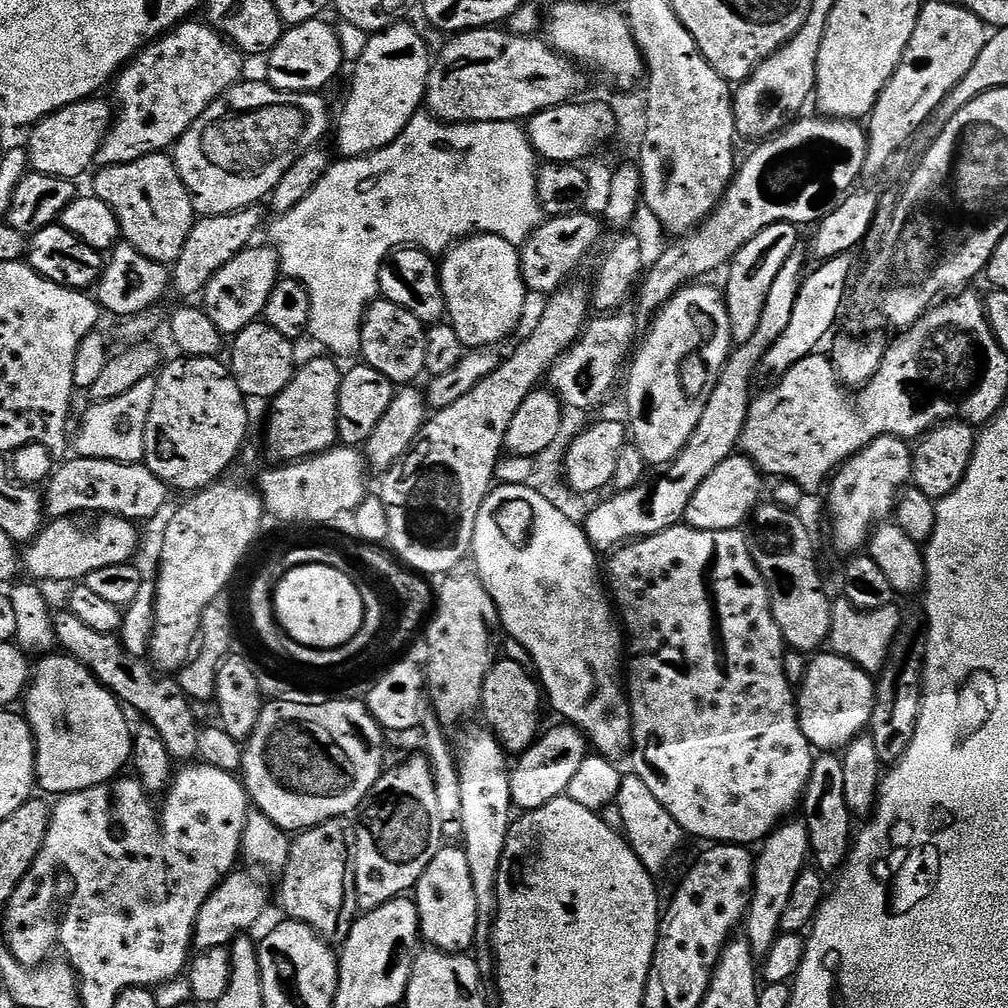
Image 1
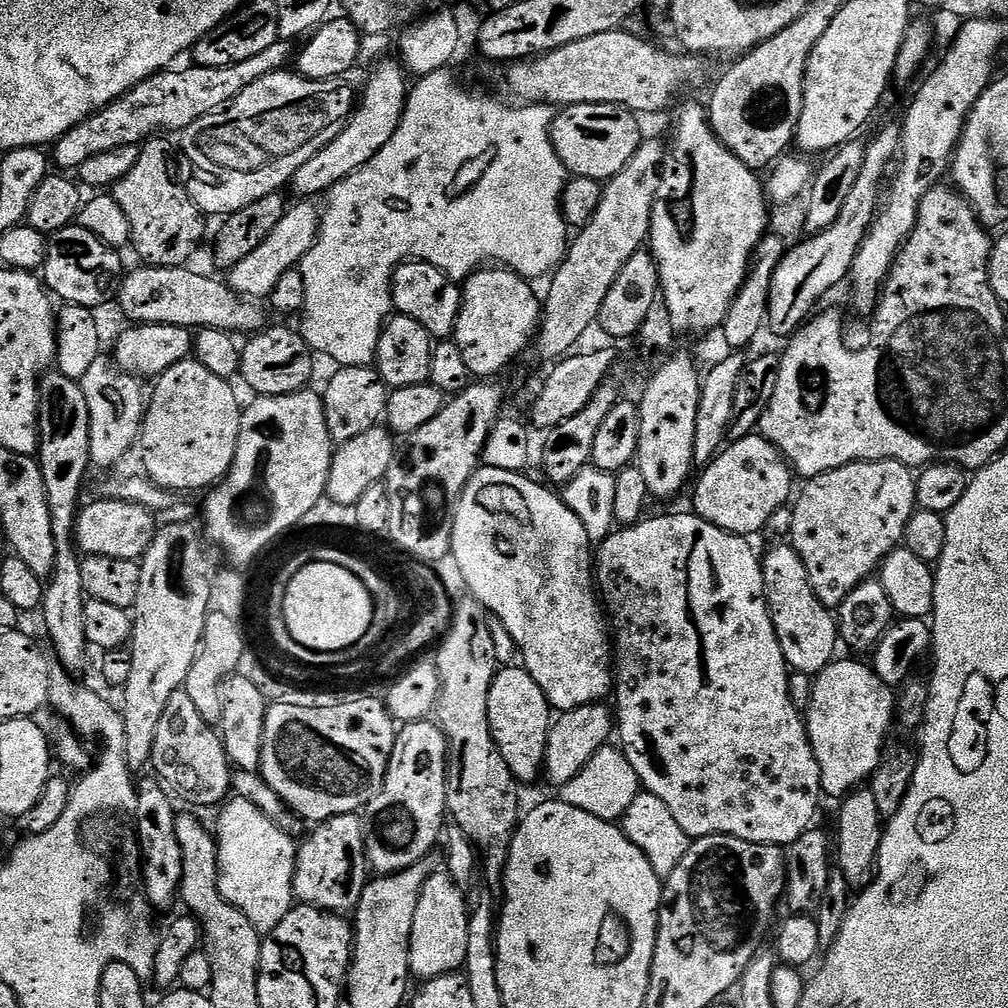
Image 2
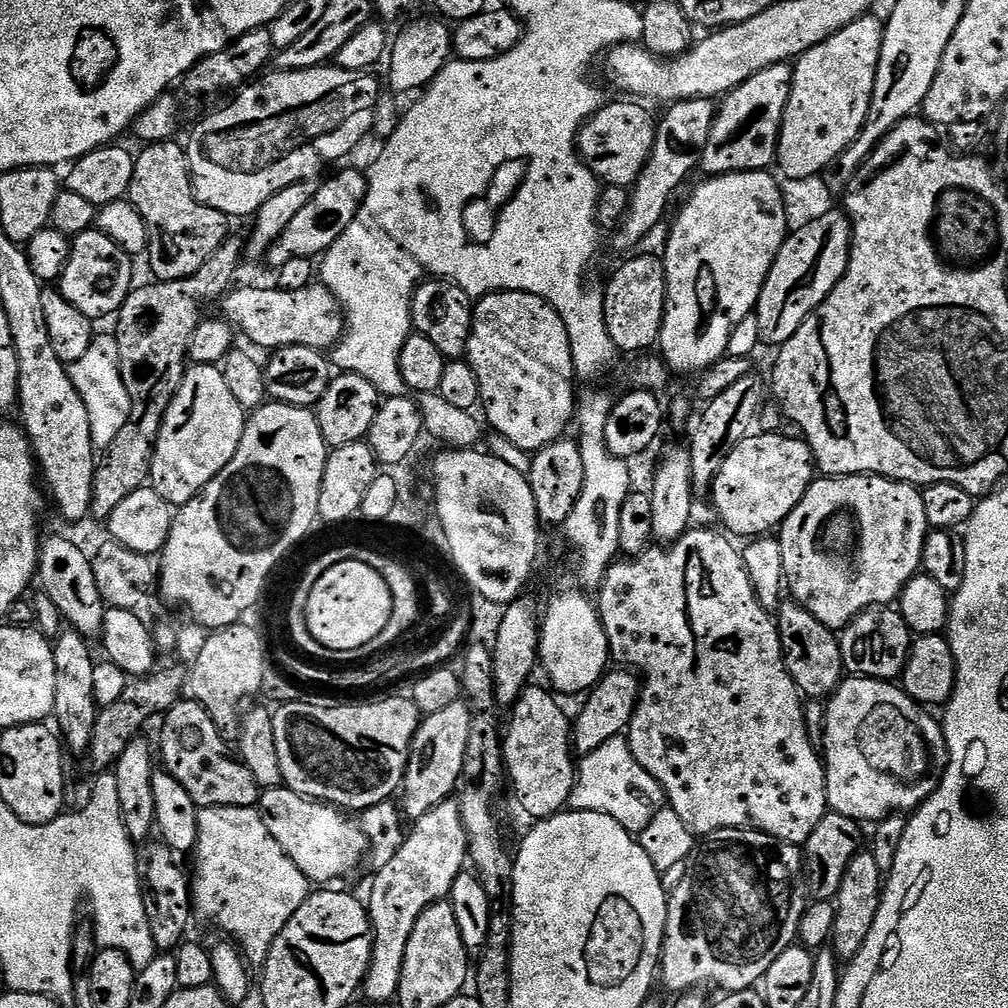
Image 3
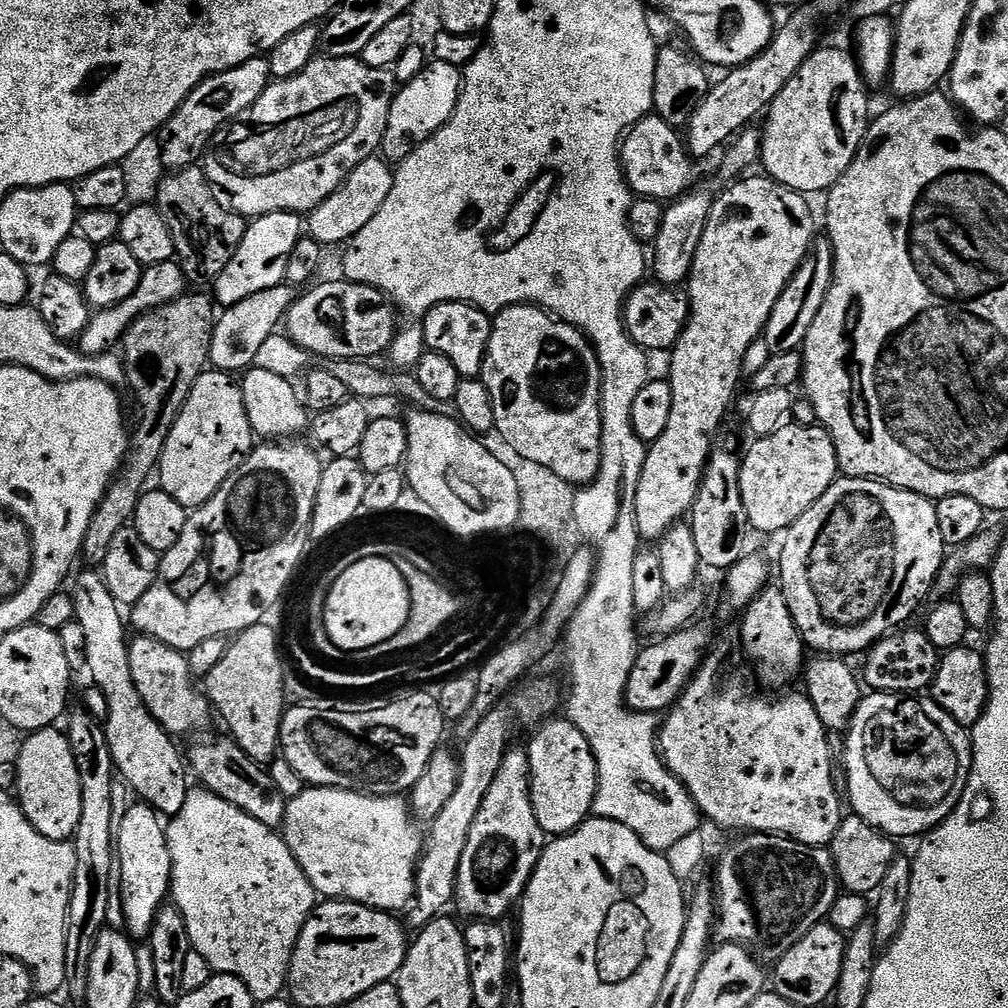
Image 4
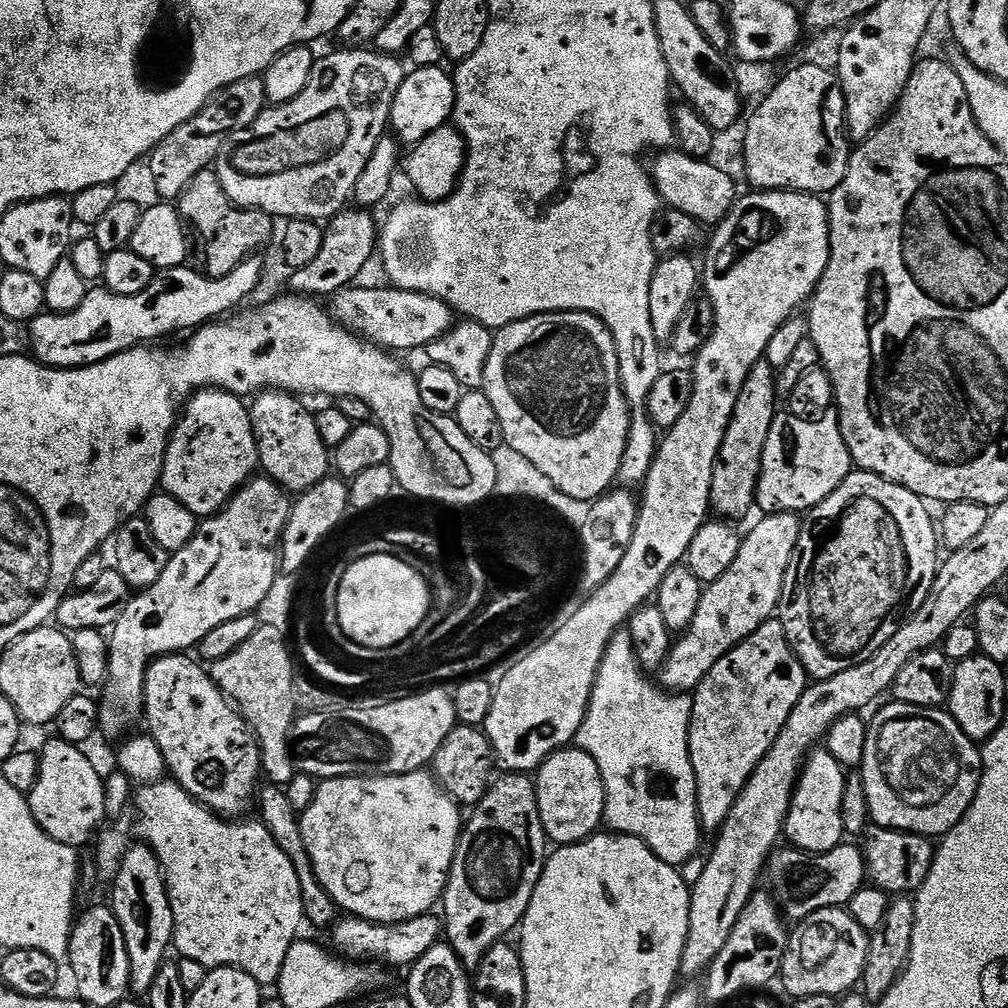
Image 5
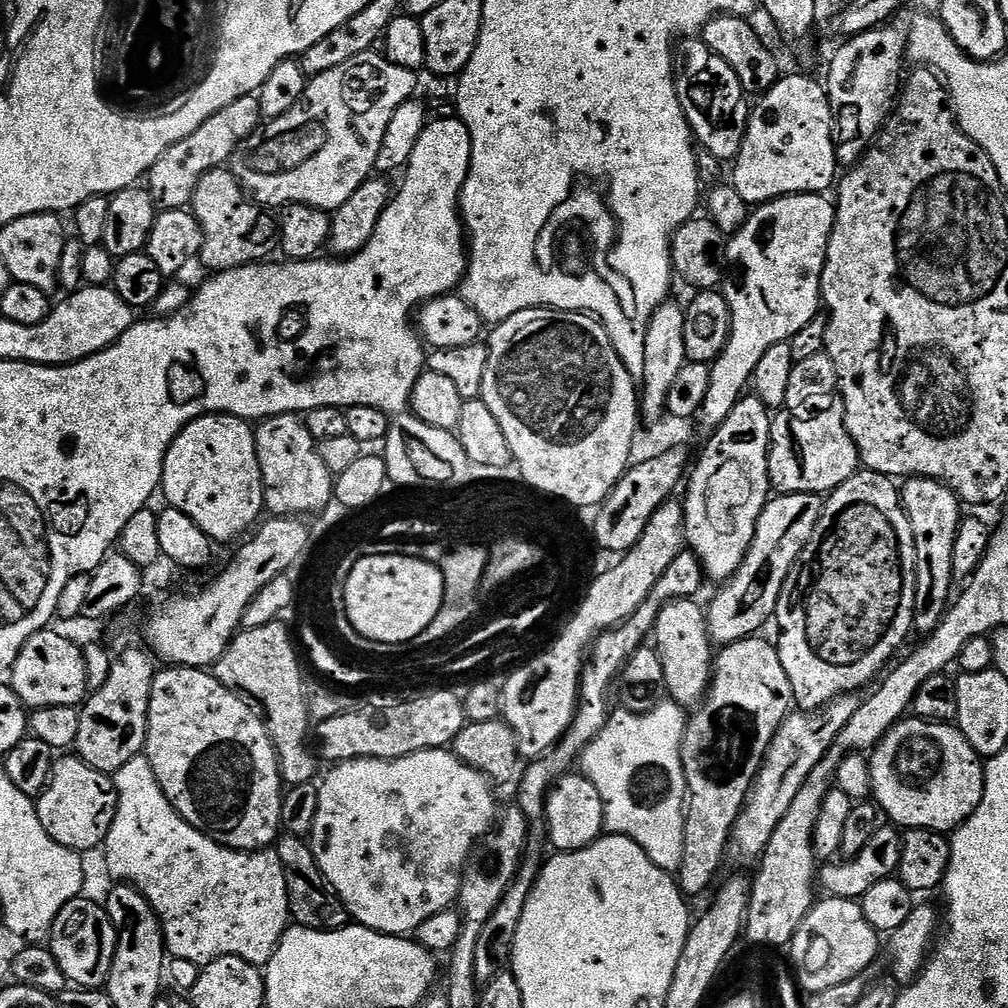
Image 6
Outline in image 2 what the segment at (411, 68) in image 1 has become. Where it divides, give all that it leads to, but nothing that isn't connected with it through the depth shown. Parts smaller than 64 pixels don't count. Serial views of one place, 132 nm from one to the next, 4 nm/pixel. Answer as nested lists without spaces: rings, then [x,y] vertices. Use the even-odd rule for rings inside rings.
[[[399,63],[384,64],[368,80],[368,85],[364,88],[364,97],[359,97],[358,103],[354,108],[354,115],[348,124],[306,166],[299,168],[291,178],[290,188],[297,192],[300,198],[316,198],[312,196],[323,197],[329,188],[334,187],[338,182],[345,180],[350,174],[354,174],[362,166],[394,138],[398,130],[400,120],[404,116],[404,105],[408,102],[408,93],[410,91],[410,80],[406,75],[405,69]]]

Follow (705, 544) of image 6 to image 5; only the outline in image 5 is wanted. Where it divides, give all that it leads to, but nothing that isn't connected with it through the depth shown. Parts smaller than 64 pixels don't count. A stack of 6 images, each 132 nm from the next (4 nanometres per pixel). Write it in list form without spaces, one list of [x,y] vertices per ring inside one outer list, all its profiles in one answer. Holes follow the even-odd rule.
[[[767,359],[758,361],[750,370],[738,402],[734,406],[732,421],[728,423],[712,475],[710,508],[717,517],[744,516],[748,511],[753,511],[766,438],[770,434],[774,418],[778,415],[776,388],[772,385],[772,375],[774,369]]]

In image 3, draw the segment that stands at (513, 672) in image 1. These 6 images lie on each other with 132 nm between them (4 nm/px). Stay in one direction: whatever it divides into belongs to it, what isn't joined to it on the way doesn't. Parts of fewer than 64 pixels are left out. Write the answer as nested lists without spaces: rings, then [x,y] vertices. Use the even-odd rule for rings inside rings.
[[[547,687],[544,688],[525,688],[510,709],[512,721],[508,728],[506,724],[502,736],[504,766],[511,791],[512,788],[516,791],[517,802],[533,821],[545,820],[547,816],[554,816],[569,807],[568,799],[576,785],[578,771],[572,747],[570,716],[560,709],[559,702],[555,700],[557,697]]]

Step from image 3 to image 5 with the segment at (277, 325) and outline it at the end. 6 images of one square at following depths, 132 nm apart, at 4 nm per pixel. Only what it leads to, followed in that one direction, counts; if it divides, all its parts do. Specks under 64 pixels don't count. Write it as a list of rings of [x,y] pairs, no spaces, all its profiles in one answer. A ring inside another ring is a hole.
[[[395,286],[358,287],[345,287],[333,295],[330,311],[337,324],[385,350],[396,354],[408,352],[411,348],[424,350],[430,342],[442,338],[454,327],[453,308],[429,292],[411,292]]]

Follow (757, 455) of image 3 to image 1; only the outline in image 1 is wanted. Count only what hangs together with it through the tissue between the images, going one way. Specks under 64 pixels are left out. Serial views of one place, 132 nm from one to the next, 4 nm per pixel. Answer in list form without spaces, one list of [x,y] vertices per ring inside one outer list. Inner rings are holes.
[[[733,454],[727,456],[718,466],[714,466],[710,478],[694,490],[694,498],[690,498],[690,506],[686,506],[683,523],[698,530],[714,530],[715,532],[731,532],[741,527],[743,520],[751,517],[754,509],[761,503],[760,480],[762,473],[747,456]]]

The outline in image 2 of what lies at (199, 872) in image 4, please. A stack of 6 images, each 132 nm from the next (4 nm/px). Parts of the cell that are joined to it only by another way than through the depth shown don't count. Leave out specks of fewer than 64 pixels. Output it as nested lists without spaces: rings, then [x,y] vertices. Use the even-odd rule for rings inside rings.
[[[232,798],[223,805],[218,831],[220,893],[262,934],[273,932],[294,906],[292,884],[296,874],[298,844],[268,818],[254,802]]]

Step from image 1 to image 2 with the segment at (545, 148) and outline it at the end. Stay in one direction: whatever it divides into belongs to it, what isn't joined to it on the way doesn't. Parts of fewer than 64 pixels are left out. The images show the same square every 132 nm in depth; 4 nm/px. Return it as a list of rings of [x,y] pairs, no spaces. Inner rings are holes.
[[[580,103],[559,109],[552,120],[551,142],[567,171],[577,178],[607,182],[632,159],[643,138],[636,114],[618,104]]]

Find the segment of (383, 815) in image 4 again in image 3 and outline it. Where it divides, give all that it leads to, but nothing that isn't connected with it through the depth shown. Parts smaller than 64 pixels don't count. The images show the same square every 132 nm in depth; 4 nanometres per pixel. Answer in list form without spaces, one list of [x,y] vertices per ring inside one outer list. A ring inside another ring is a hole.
[[[286,786],[266,788],[261,791],[258,805],[260,816],[266,822],[266,830],[274,834],[274,842],[286,850],[290,862],[302,870],[313,885],[328,886],[331,880],[340,880],[352,872],[365,859],[368,839],[351,815],[341,809],[318,800],[310,800]]]

